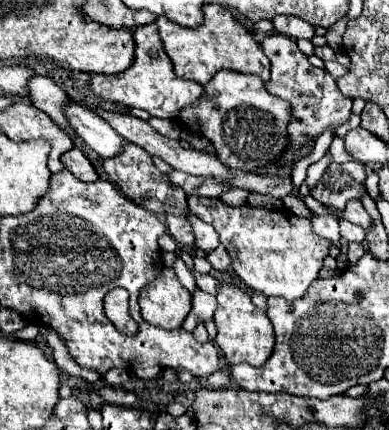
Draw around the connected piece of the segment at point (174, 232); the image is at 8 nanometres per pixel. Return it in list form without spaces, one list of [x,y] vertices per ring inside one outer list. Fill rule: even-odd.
[[[166,215],[166,225],[168,225],[168,233],[172,235],[172,239],[182,245],[182,247],[190,247],[194,245],[194,235],[192,235],[192,227],[190,223],[182,217],[182,215]]]

